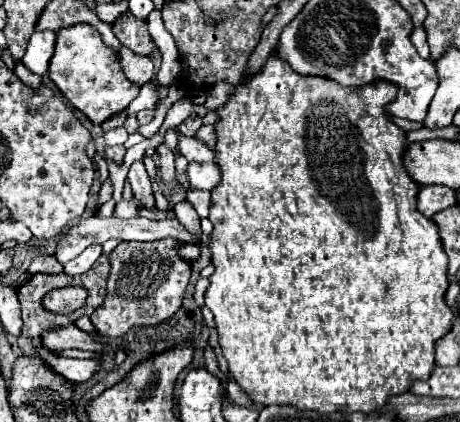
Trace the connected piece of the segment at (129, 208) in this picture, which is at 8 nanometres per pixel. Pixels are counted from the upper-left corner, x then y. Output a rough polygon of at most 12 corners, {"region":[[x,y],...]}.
{"region":[[136,198],[120,200],[114,216],[118,218],[138,216],[142,206]]}

